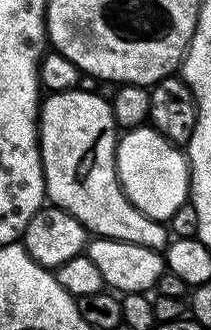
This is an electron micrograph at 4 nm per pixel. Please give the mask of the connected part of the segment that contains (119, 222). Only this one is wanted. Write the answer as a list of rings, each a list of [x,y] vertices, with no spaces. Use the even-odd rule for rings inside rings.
[[[84,89],[49,93],[38,110],[47,201],[80,222],[89,235],[163,251],[170,241],[169,227],[151,213],[139,210],[122,185],[118,173],[118,127],[112,103],[107,97]]]

